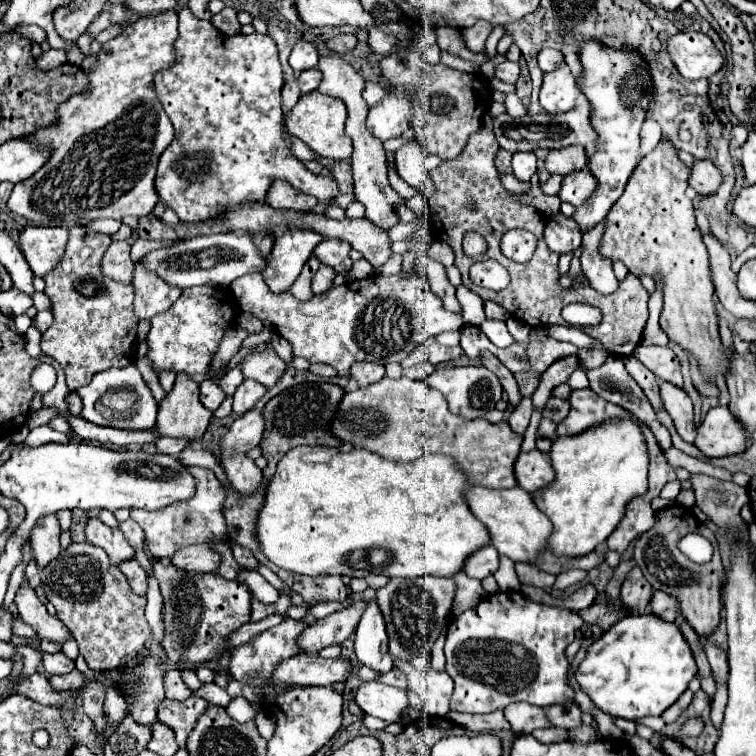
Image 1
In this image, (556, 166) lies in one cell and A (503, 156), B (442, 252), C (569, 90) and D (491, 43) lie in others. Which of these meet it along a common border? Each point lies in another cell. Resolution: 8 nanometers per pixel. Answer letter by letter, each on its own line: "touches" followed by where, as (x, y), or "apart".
A: apart
B: apart
C: apart
D: apart

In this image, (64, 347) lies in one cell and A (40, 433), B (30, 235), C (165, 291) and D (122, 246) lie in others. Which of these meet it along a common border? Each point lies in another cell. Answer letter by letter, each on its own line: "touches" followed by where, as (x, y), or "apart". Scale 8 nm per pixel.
A: apart
B: touches (62, 254)
C: touches (132, 304)
D: touches (104, 275)

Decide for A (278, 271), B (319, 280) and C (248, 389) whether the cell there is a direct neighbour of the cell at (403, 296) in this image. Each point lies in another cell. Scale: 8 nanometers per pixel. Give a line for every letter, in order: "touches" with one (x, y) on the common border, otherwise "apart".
A: touches (270, 288)
B: touches (323, 291)
C: apart

